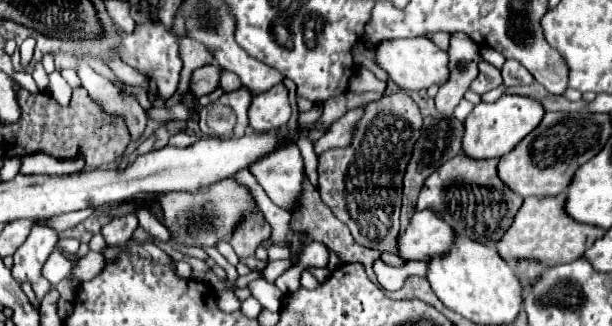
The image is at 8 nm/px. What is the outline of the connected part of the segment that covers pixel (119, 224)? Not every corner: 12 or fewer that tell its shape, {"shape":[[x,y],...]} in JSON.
{"shape":[[116,218],[102,228],[108,244],[122,244],[138,228],[138,218]]}

